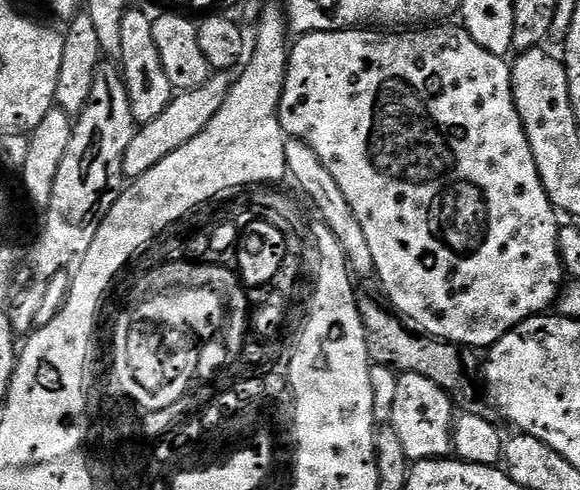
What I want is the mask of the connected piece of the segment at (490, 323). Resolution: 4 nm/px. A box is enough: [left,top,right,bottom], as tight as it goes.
[277,26,563,350]

